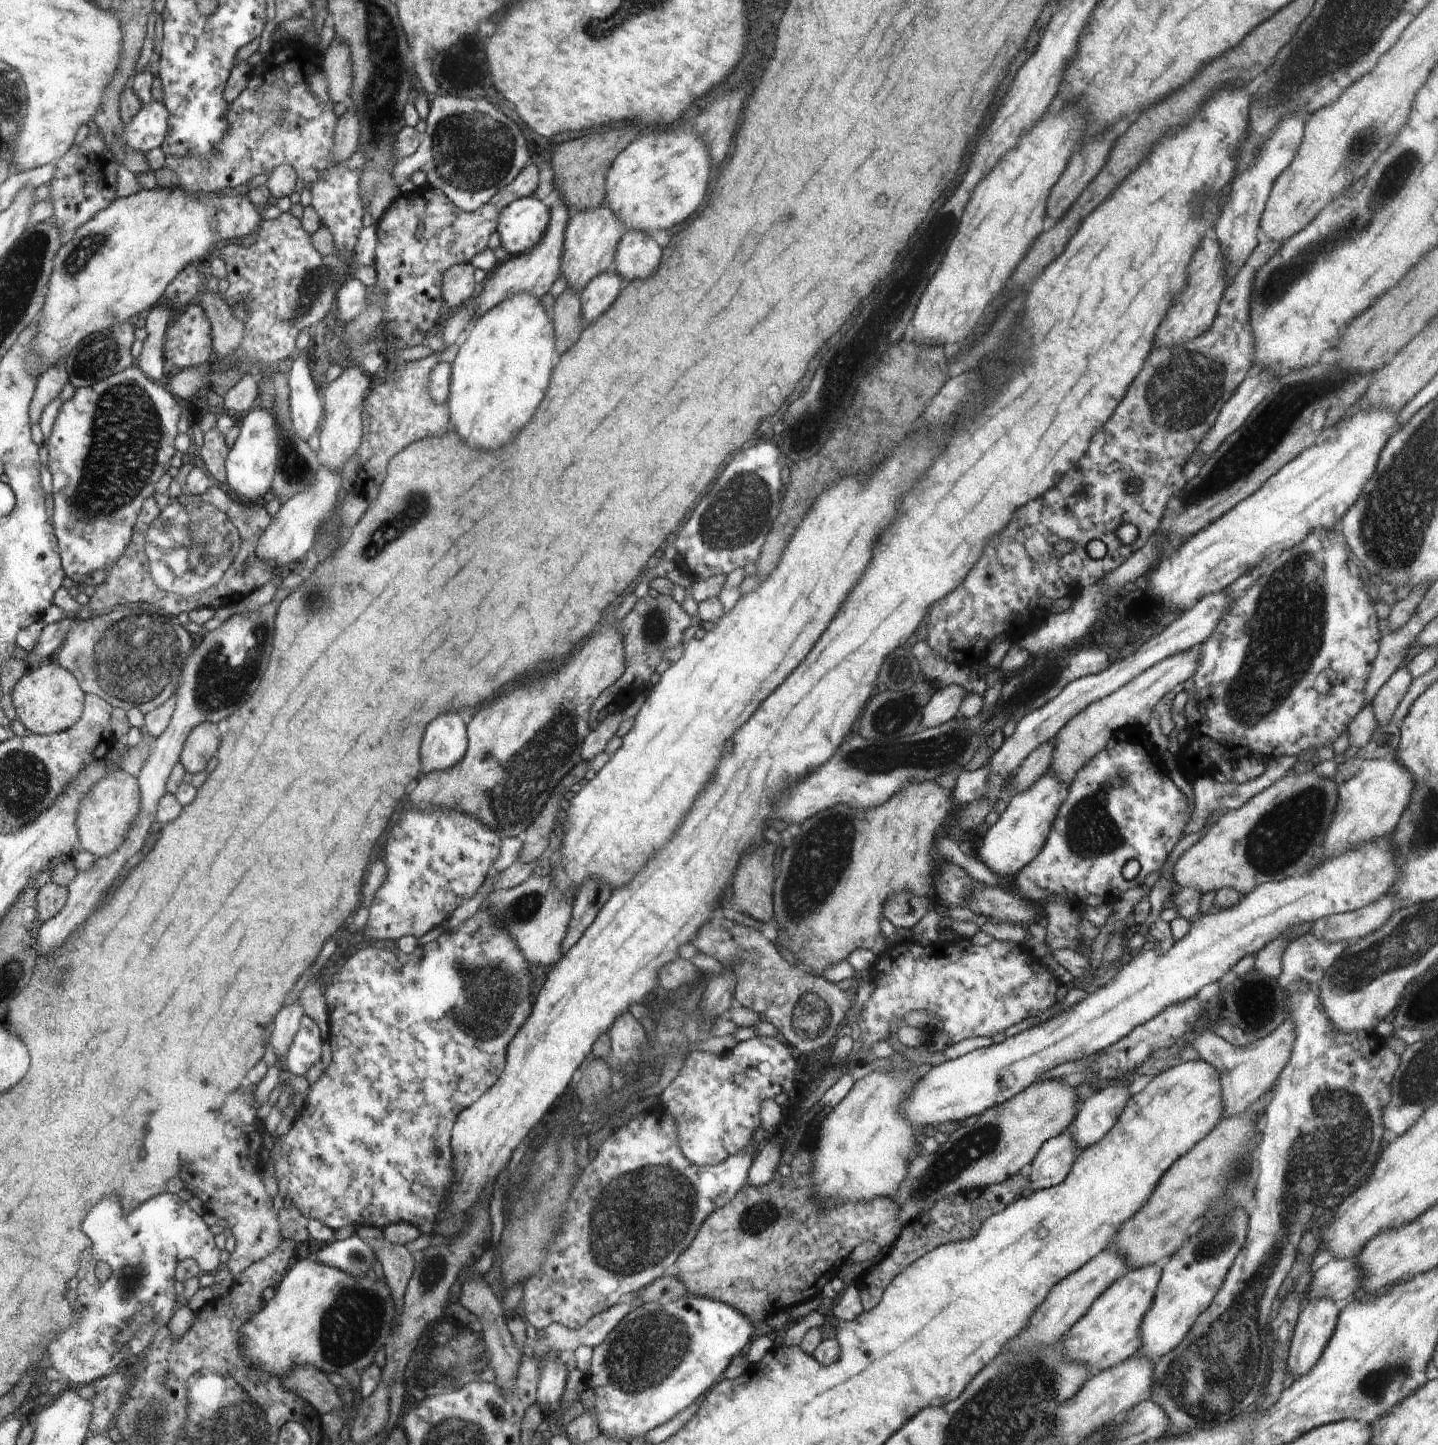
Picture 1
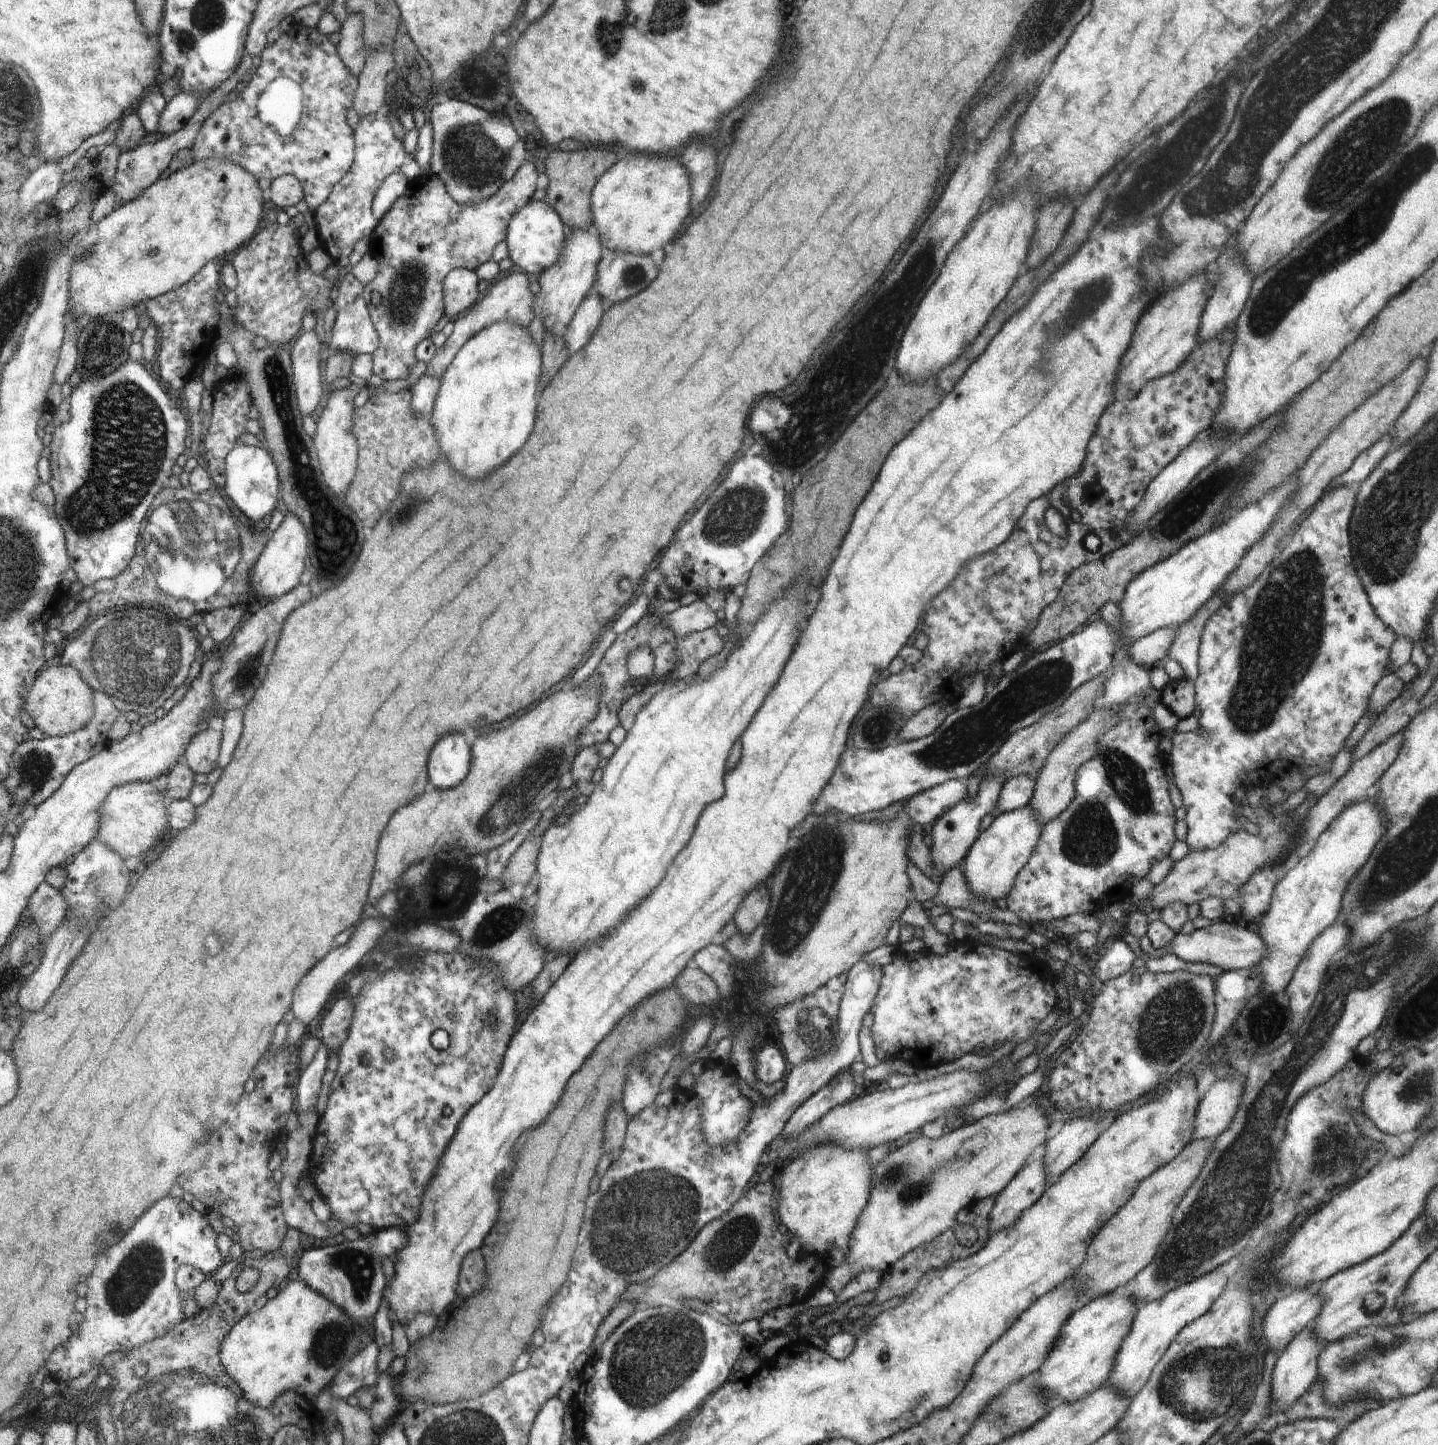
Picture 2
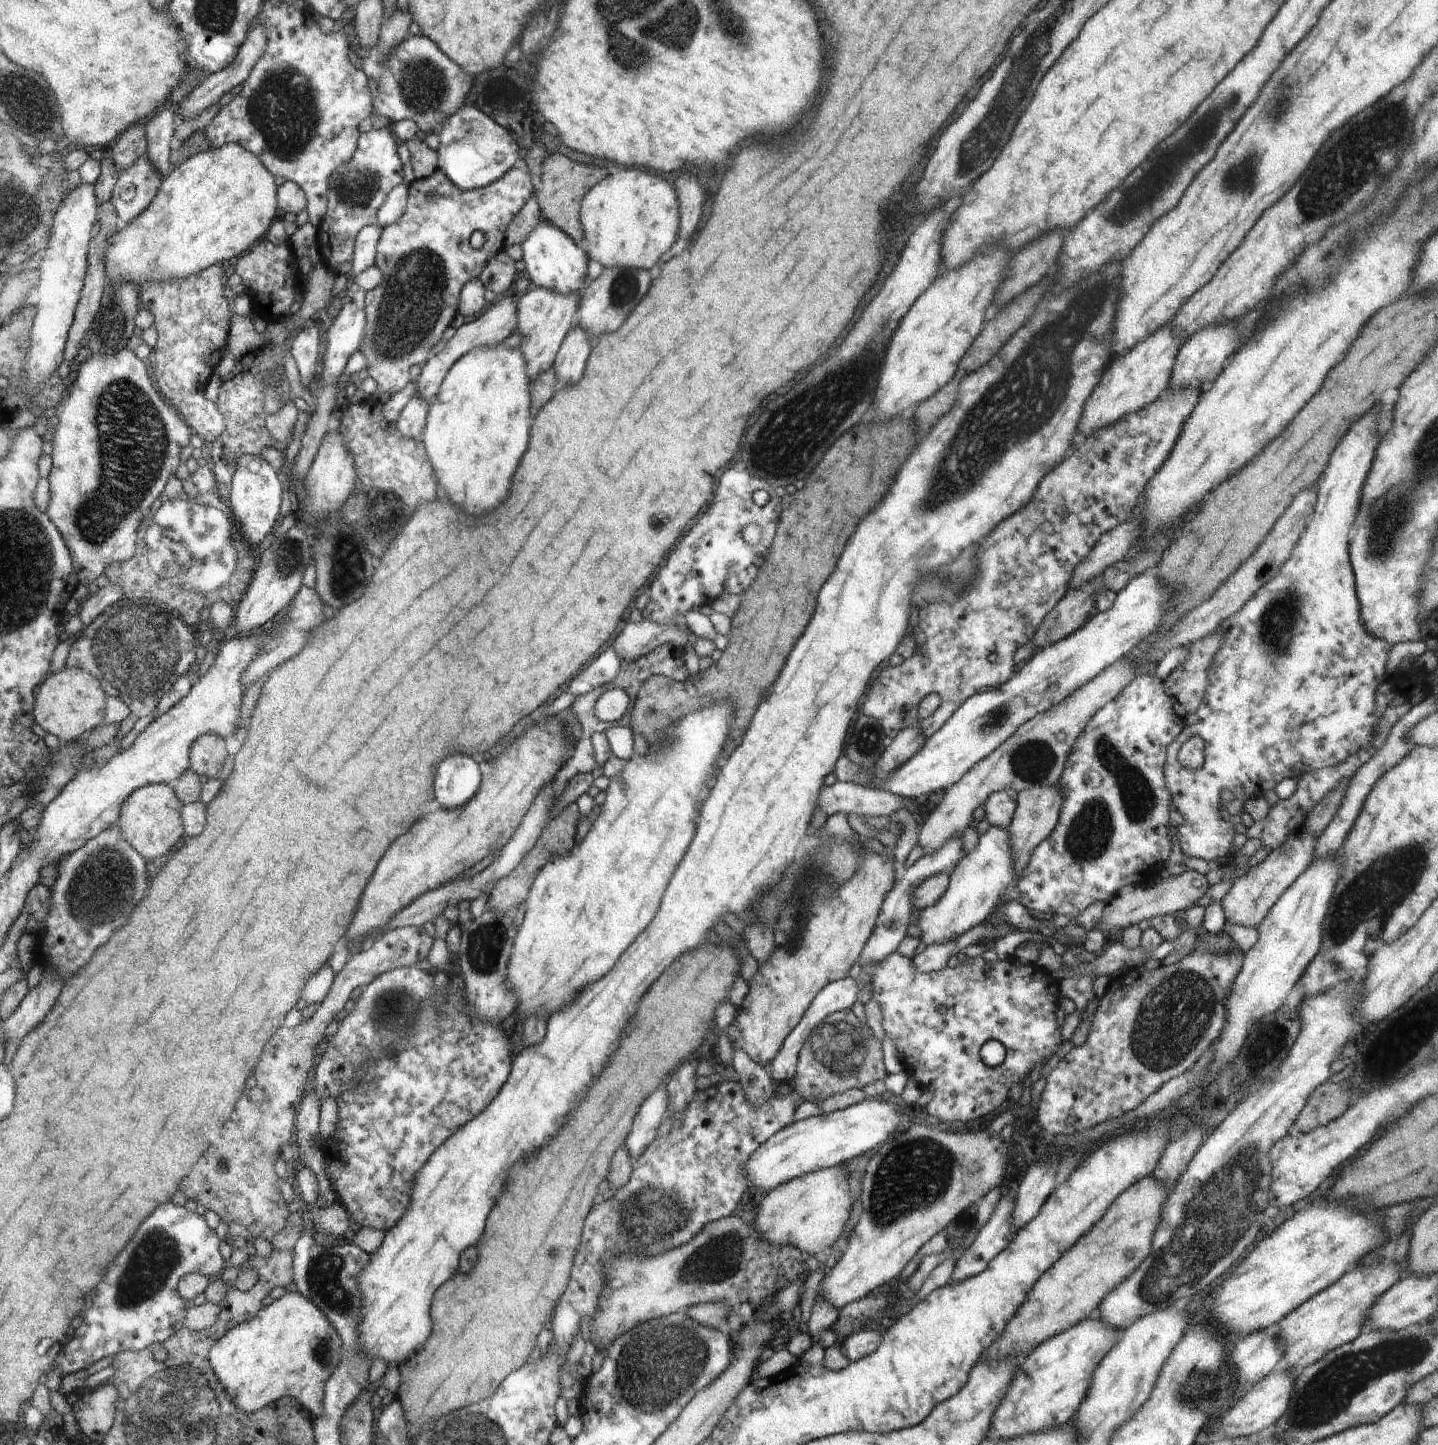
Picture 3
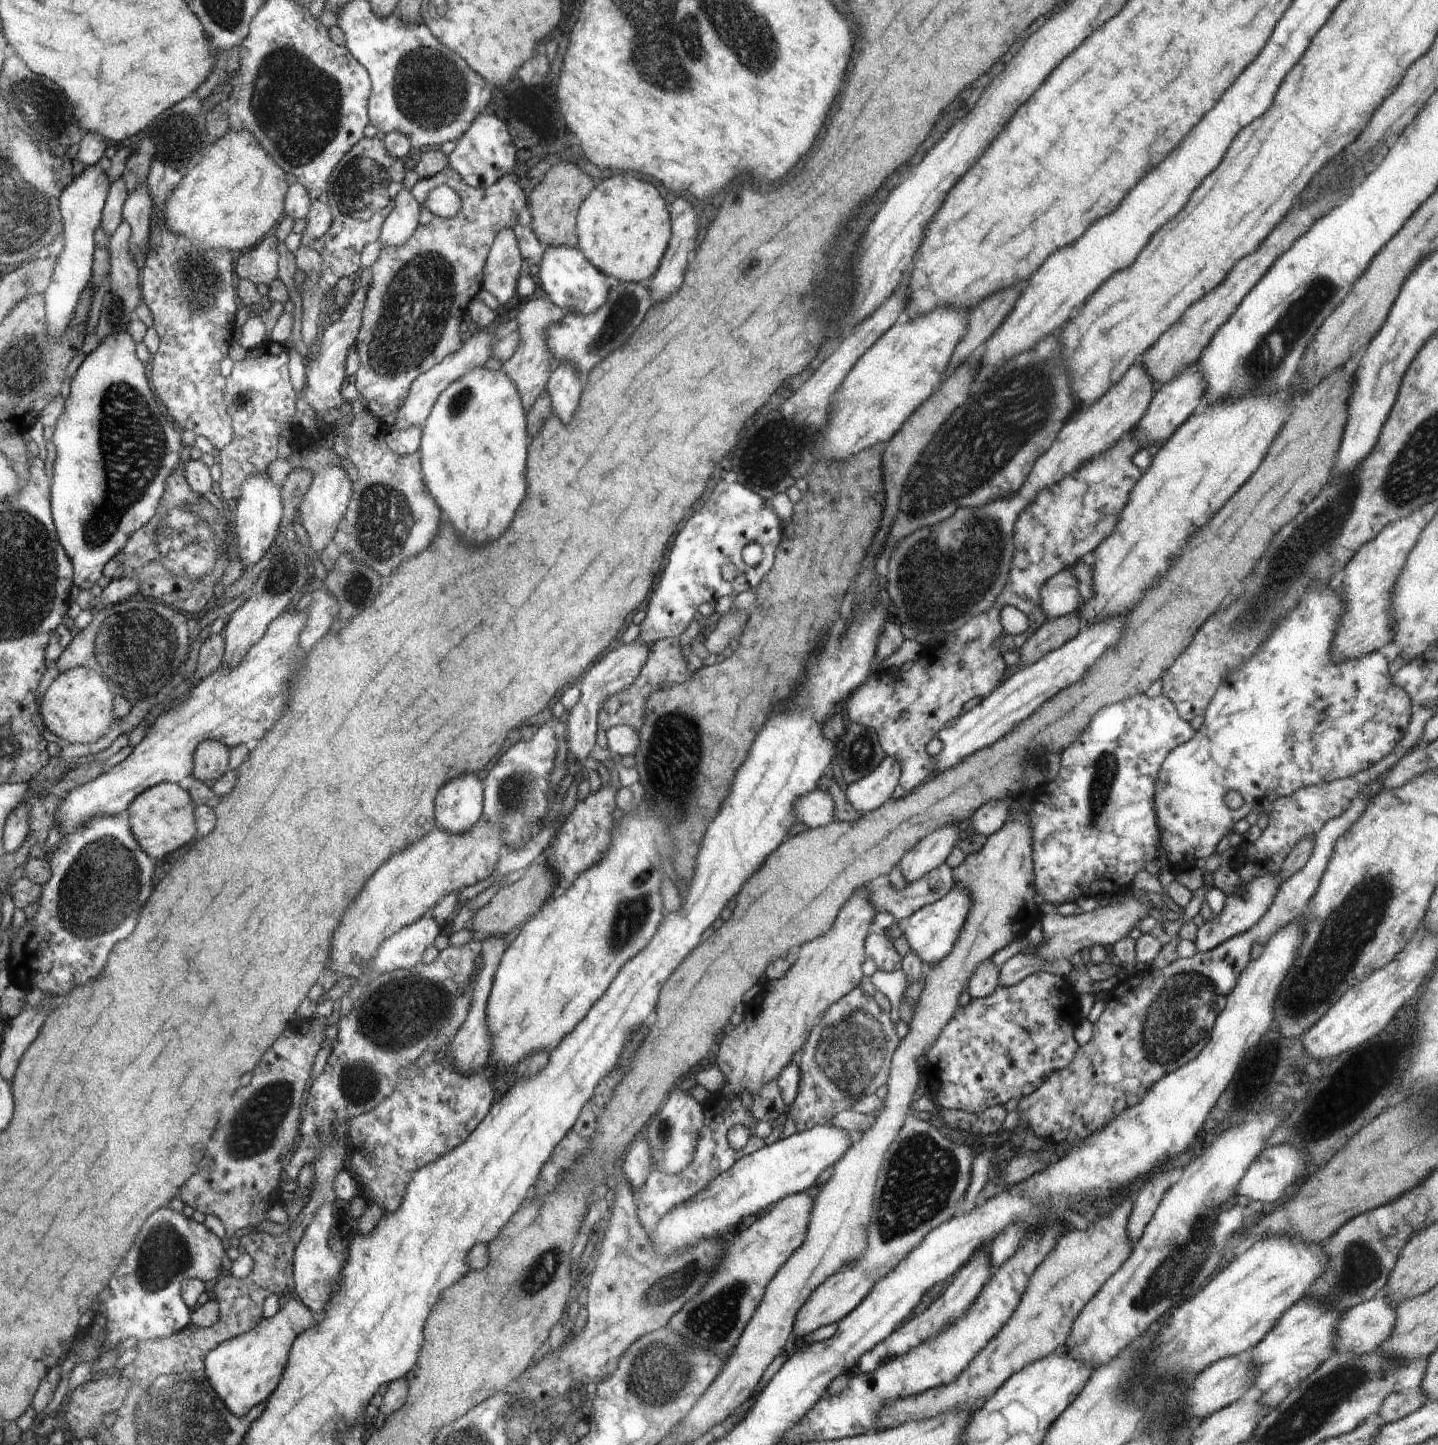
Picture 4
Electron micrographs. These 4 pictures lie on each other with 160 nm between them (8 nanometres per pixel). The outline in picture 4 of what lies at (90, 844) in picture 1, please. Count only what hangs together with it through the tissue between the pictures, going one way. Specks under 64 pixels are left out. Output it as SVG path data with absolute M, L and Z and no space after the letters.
M162 783L153 786L152 789L138 796L128 809L137 841L154 858L161 860L162 856L188 844L196 836L197 820L193 797L189 791L176 783Z

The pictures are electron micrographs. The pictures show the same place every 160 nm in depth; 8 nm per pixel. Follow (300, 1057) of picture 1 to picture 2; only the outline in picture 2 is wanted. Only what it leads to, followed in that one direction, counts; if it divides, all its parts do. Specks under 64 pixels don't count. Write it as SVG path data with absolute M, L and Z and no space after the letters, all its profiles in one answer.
M319 1045L312 1062L304 1066L299 1076L297 1086L297 1105L299 1113L307 1109L314 1111L318 1102L318 1093L322 1084L322 1076L326 1072L326 1062L329 1054L325 1045Z

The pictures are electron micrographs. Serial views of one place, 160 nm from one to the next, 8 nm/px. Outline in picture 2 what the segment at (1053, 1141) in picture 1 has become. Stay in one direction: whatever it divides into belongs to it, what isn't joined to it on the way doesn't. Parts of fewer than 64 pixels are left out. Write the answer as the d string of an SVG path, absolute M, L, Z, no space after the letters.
M1038 1145L1018 1174L996 1195L990 1211L988 1238L1011 1229L1020 1215L1048 1188L1043 1164L1045 1145Z

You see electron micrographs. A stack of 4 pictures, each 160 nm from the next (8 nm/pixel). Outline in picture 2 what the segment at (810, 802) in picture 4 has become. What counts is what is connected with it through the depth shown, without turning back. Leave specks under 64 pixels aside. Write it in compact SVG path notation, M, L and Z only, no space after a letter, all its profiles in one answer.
M948 781L907 799L902 813L912 823L928 830L948 808L961 804L967 798L966 794L966 782Z

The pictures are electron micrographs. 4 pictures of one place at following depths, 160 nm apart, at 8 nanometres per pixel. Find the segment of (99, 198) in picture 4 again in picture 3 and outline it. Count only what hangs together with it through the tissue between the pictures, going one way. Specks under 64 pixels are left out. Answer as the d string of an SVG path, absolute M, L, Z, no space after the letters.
M82 181L78 187L67 194L64 202L57 210L52 226L51 240L49 246L42 251L42 260L39 263L39 281L33 291L32 303L37 308L32 328L31 348L27 354L27 373L31 384L31 392L38 392L40 386L45 384L46 378L58 372L58 366L64 358L65 345L68 344L69 330L73 326L73 318L76 316L77 305L81 300L81 293L84 290L84 282L88 276L89 266L89 245L93 237L90 234L92 226L98 221L100 215L100 204L98 194L95 193L95 186L92 183Z

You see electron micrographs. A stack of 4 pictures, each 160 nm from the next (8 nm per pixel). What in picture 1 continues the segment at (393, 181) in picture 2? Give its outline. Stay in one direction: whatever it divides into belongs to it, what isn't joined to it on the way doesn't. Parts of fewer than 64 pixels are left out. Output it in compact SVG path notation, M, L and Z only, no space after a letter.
M454 96L436 97L429 105L426 122L427 128L421 135L418 150L393 166L393 181L400 187L410 179L412 173L423 170L430 186L445 191L445 194L463 211L474 212L488 204L500 189L516 180L523 172L524 166L528 164L528 160L531 160L520 128L486 100L470 100Z

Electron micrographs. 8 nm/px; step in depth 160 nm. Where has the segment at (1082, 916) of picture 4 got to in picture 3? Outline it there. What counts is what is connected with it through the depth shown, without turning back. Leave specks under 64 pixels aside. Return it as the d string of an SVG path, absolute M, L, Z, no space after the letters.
M1192 869L1185 870L1178 877L1172 876L1161 882L1149 882L1145 886L1134 885L1124 887L1110 902L1105 904L1102 916L1098 920L1097 927L1102 934L1120 935L1121 932L1132 925L1138 925L1141 920L1154 919L1155 916L1172 915L1178 910L1186 910L1194 905L1197 899L1204 896L1206 890L1210 888L1206 875L1202 875Z

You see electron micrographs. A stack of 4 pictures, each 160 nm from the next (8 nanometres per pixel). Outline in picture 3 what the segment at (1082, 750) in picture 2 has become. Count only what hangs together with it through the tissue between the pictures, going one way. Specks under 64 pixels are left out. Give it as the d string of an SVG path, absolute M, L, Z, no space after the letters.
M1059 784L1054 787L1024 789L1019 793L1017 807L1013 814L1010 824L1007 826L1009 831L1009 843L1011 857L1013 860L1013 874L1016 876L1018 888L1019 876L1029 864L1034 849L1052 834L1058 824L1062 795L1059 791Z

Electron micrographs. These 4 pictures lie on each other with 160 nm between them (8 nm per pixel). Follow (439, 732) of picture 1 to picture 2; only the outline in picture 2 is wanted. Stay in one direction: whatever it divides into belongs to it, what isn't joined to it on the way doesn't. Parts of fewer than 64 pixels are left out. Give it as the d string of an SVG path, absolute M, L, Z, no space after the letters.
M450 734L450 738L442 738L438 742L438 750L434 750L434 758L430 758L430 784L434 789L453 789L469 776L473 754L462 734Z

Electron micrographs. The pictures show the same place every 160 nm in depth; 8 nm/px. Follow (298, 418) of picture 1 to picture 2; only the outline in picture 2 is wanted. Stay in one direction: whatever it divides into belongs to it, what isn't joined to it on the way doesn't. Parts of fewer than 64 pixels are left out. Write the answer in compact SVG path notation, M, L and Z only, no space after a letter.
M313 330L301 334L289 348L291 353L292 382L296 389L297 403L302 415L313 415L319 412L318 402L322 398L322 378L320 377L320 364L326 354L326 343L318 341Z

